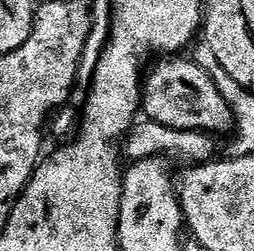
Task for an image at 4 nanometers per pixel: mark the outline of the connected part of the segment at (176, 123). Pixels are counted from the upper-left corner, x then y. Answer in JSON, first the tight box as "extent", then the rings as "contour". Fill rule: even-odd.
{"extent":[142,58,235,134],"contour":[[[162,58],[154,69],[149,69],[148,75],[144,80],[142,89],[142,105],[144,112],[149,119],[166,127],[175,128],[180,131],[200,131],[211,134],[218,132],[235,131],[234,110],[230,108],[227,101],[221,96],[217,89],[216,82],[199,66],[193,59],[178,60],[182,58]]]}

